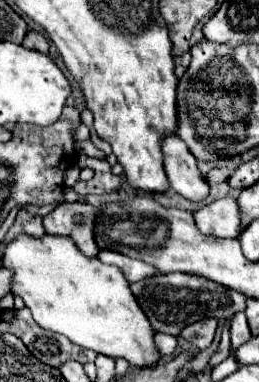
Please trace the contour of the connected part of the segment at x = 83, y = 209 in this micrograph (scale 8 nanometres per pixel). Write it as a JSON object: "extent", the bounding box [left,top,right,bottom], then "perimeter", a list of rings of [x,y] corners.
{"extent":[43,203,101,255],"perimeter":[[[61,203],[49,215],[43,217],[43,227],[51,235],[69,235],[77,247],[87,255],[97,255],[95,243],[95,221],[101,215],[101,209],[89,203]]]}

